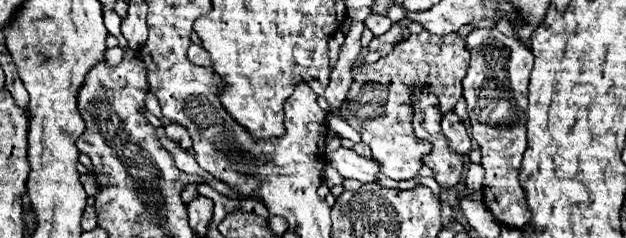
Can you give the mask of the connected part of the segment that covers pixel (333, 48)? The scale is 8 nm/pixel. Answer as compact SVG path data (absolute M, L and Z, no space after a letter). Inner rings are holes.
M338 30L335 35L333 35L330 38L330 41L328 43L329 46L329 67L332 68L340 53L340 47L342 43L344 42L345 36L343 35L341 30Z

